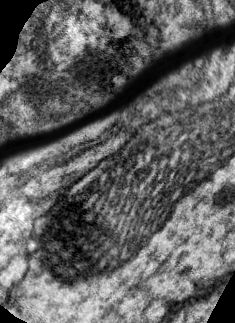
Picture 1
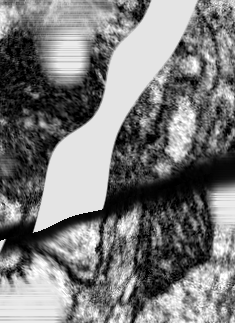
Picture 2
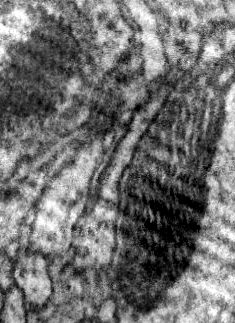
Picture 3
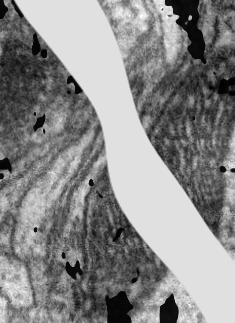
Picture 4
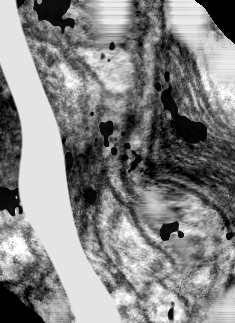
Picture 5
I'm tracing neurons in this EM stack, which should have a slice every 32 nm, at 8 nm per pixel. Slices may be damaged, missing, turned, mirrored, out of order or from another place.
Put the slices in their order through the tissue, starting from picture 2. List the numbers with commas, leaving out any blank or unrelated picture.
2, 5, 3, 4, 1

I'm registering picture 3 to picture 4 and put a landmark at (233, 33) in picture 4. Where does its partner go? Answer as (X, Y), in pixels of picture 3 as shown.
(216, 43)

